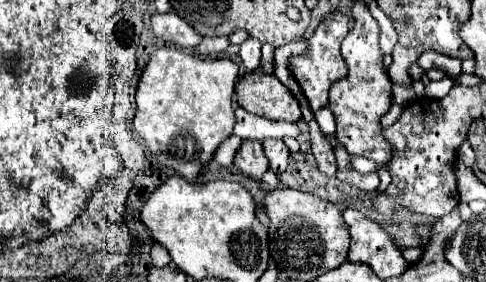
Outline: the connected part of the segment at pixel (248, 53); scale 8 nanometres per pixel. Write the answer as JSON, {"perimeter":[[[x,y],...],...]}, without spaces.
{"perimeter":[[[246,39],[240,45],[240,59],[246,67],[246,71],[254,71],[260,67],[260,41],[258,39]]]}

